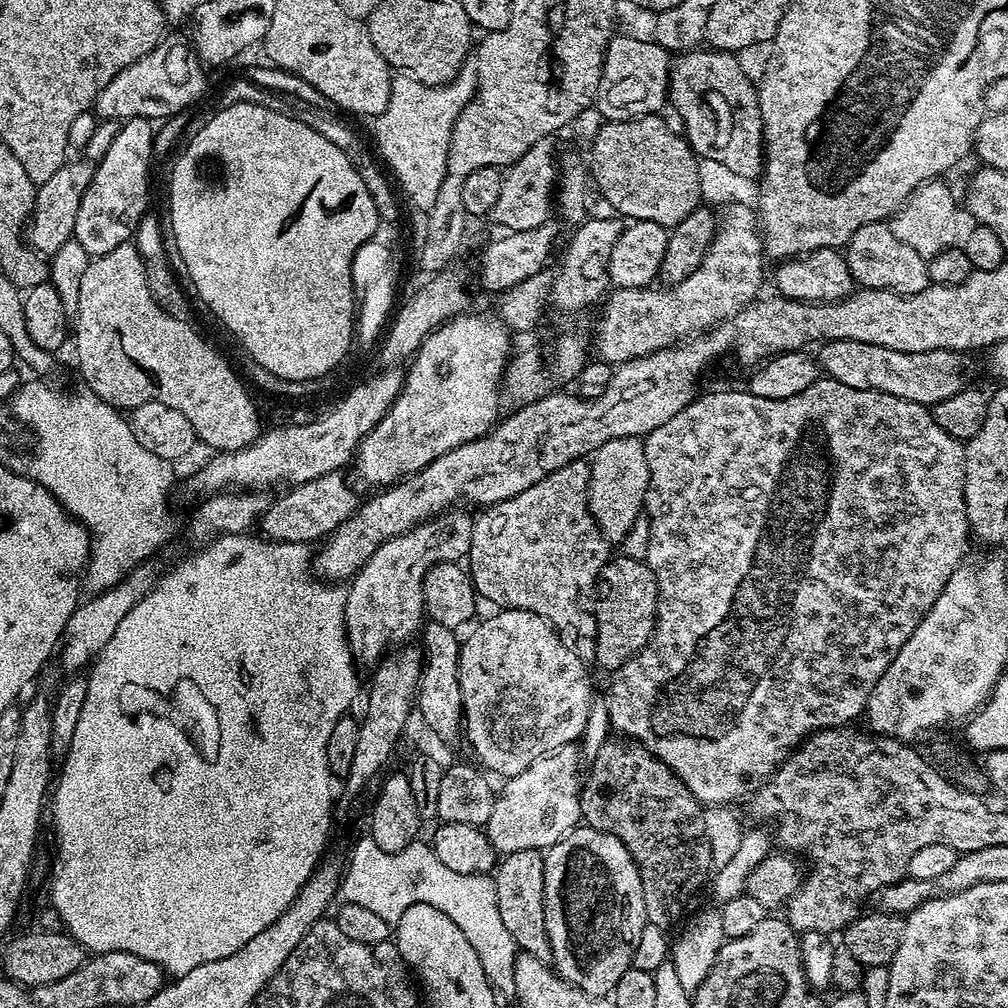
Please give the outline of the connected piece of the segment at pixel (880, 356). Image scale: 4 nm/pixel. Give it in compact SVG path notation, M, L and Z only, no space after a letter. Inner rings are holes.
M830 340L823 345L824 348L818 355L818 363L822 369L823 375L830 380L842 382L842 386L854 386L854 390L874 390L875 392L885 392L894 394L894 398L906 398L906 402L918 402L925 406L931 406L942 402L944 398L951 398L954 394L961 392L966 386L964 380L964 360L965 357L959 352L947 352L946 350L926 350L925 352L903 352L902 350L890 350L886 346L874 346L870 342L854 342L853 340Z

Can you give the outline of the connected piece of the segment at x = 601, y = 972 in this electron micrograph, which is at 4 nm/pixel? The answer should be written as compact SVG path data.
M577 826L544 852L546 882L546 934L552 947L557 976L591 996L607 997L618 986L618 978L632 967L634 949L648 923L643 902L642 878L629 850L612 832Z

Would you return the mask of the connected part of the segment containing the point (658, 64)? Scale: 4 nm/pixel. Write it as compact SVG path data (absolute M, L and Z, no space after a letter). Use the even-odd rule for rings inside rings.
M613 35L604 55L594 101L595 111L600 111L605 121L655 116L668 100L668 77L672 71L673 57L655 39L639 40L636 36L620 35Z

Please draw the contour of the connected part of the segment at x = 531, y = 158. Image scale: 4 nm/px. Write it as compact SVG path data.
M551 139L538 141L503 173L502 194L494 202L490 220L505 233L534 230L534 226L549 223L548 215L554 212L554 193L558 187L558 159L552 153L552 143Z

